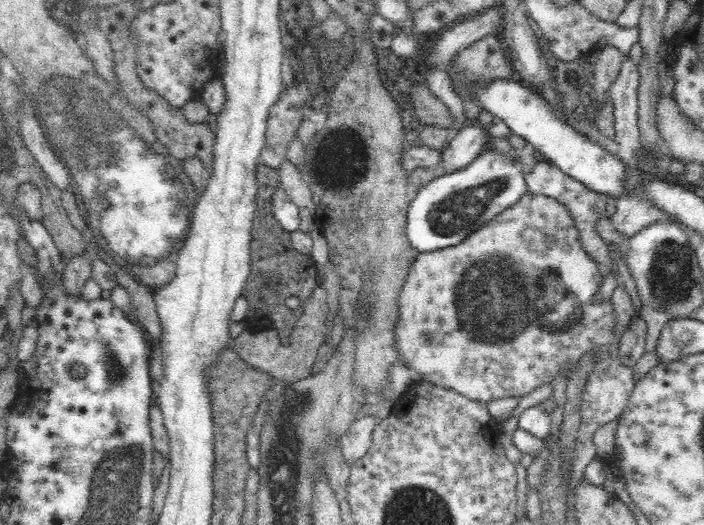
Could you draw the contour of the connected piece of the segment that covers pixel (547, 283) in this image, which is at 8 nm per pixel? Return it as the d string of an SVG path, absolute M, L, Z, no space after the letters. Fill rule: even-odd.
M526 192L514 206L502 210L461 244L418 253L398 298L398 320L394 333L404 366L416 371L420 381L451 388L485 403L508 396L526 396L538 386L551 384L557 372L565 367L568 376L570 370L579 364L584 352L595 350L598 362L583 386L580 403L583 420L572 450L572 474L567 498L571 496L573 501L586 466L597 458L592 440L594 433L622 414L635 387L633 368L618 359L620 339L614 333L616 317L611 300L593 304L603 277L597 261L582 247L578 230L566 205L551 196Z

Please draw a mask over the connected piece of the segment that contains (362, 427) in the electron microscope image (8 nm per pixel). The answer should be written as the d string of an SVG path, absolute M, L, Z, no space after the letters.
M374 415L359 416L348 427L348 430L339 436L340 451L348 465L351 466L353 462L360 460L368 452L372 444L374 426L379 421L380 419Z

